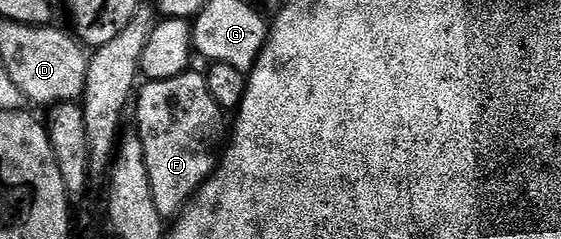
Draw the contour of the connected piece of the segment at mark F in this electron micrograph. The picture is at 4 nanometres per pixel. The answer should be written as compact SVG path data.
M187 70L176 78L143 83L136 92L136 131L144 146L144 162L148 162L148 182L152 182L156 210L160 210L164 218L181 216L183 208L194 199L203 182L213 176L220 163L220 145L228 132L228 120L226 124L222 117L224 110L216 98L212 98L205 75L194 71Z

